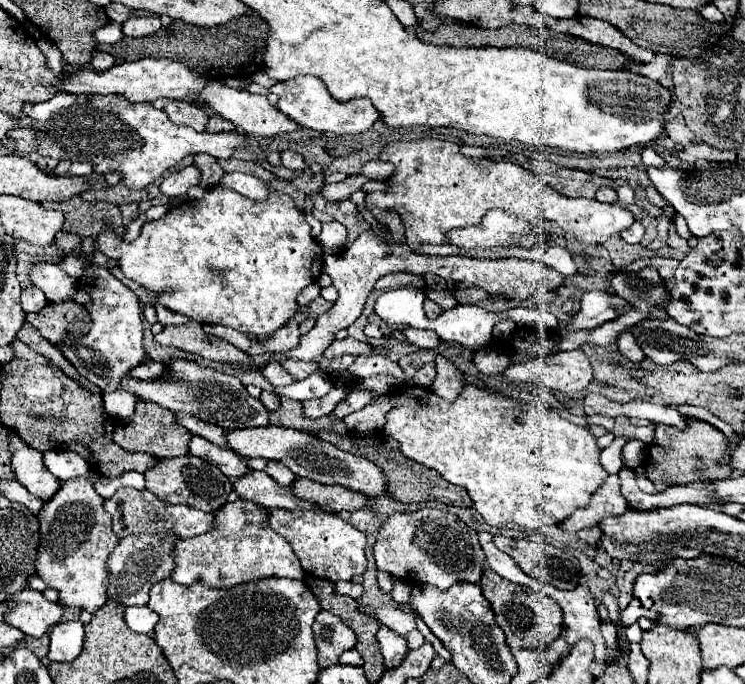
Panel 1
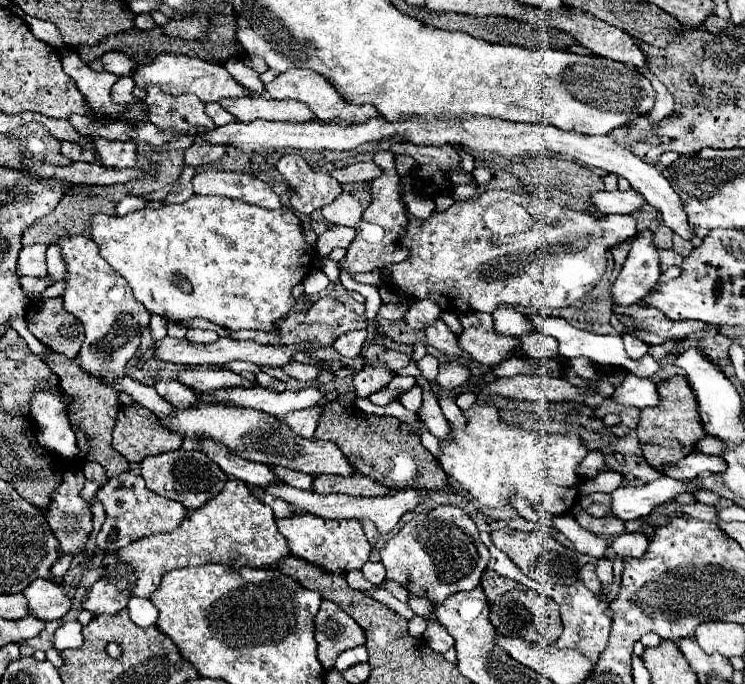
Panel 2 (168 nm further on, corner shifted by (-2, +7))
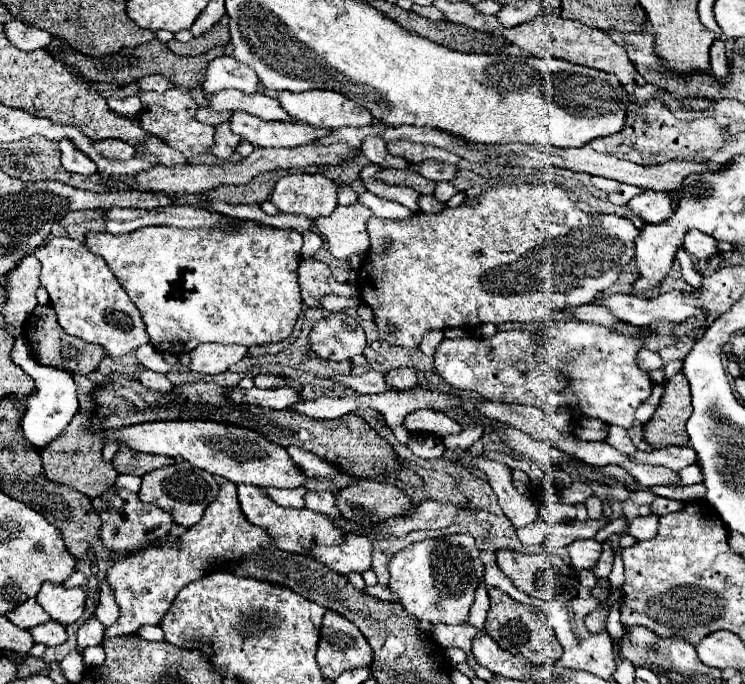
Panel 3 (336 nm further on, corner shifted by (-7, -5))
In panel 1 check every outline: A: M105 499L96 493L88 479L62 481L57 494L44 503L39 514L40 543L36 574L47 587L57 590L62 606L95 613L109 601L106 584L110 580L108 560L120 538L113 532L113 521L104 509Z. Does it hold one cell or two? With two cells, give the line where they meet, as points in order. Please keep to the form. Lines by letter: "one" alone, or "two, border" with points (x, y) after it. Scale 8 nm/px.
A: one

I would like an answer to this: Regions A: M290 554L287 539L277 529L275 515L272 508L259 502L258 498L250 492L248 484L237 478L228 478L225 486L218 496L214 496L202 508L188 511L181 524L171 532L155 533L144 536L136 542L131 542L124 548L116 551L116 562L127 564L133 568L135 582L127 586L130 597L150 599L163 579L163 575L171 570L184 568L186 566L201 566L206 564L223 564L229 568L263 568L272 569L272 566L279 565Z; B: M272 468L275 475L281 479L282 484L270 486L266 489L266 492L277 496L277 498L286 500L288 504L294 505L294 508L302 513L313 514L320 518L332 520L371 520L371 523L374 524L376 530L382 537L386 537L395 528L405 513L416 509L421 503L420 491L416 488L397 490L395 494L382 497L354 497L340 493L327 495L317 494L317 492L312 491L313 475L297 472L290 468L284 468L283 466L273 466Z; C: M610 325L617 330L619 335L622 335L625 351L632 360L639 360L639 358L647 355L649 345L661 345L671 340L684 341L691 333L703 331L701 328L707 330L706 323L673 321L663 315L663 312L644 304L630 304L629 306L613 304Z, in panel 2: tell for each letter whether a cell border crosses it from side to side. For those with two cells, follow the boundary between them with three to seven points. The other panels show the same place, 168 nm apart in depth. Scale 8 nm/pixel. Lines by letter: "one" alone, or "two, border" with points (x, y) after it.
A: one
B: two, border (282, 483), (298, 489), (309, 489), (311, 491)
C: two, border (622, 335), (634, 335), (648, 345)

